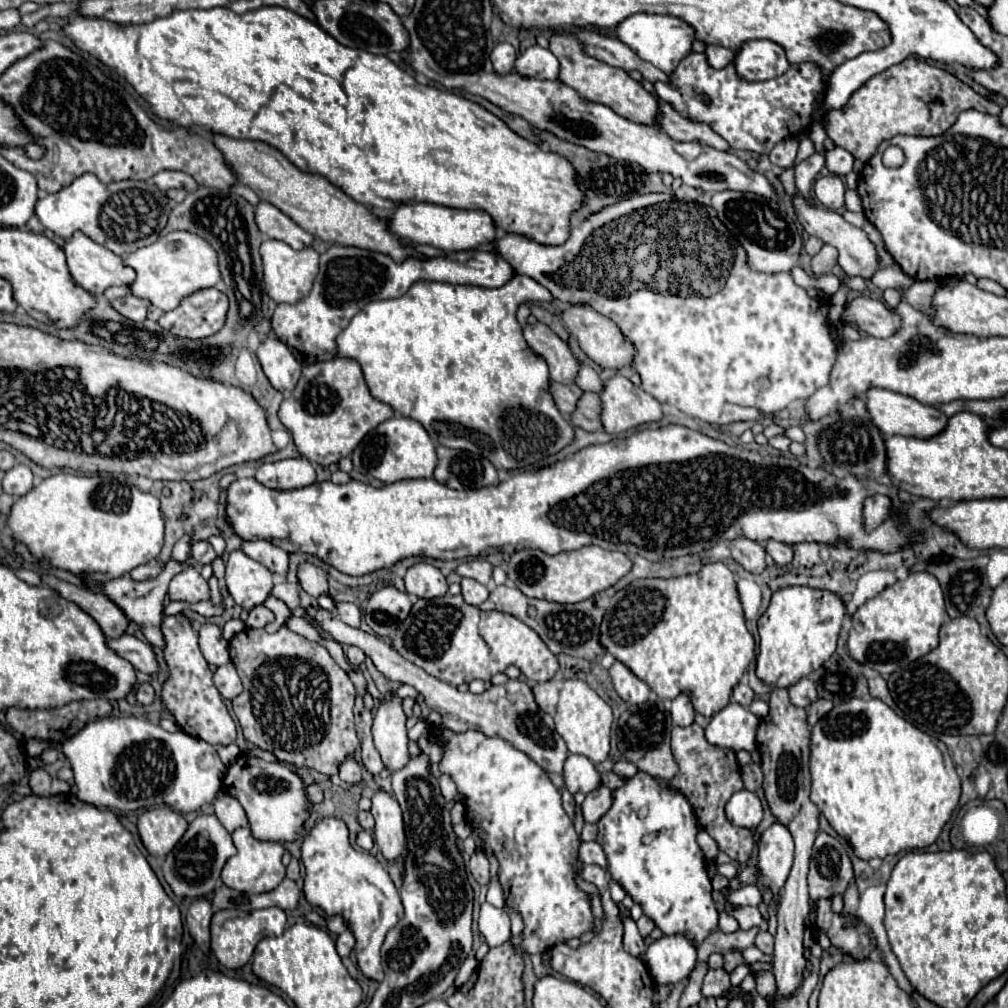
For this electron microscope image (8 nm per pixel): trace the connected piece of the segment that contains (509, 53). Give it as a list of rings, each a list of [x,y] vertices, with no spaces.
[[[503,42],[503,44],[497,44],[495,50],[491,52],[491,62],[493,62],[493,68],[499,72],[499,74],[509,74],[513,70],[513,64],[515,64],[515,58],[517,58],[517,52],[511,44]]]

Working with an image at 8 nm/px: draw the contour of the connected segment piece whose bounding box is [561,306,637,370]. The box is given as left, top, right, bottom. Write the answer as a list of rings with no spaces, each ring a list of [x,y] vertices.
[[[567,306],[563,310],[563,324],[569,330],[569,334],[573,334],[579,342],[579,346],[583,348],[583,352],[597,362],[601,368],[611,368],[611,370],[621,370],[621,368],[629,368],[633,366],[633,358],[635,358],[635,346],[625,338],[625,334],[617,328],[615,322],[611,322],[609,318],[597,314],[595,310],[587,308],[587,306]]]

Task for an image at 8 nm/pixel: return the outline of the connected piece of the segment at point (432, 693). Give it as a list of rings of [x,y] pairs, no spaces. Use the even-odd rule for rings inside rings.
[[[309,606],[307,608],[307,616],[313,618],[319,628],[323,632],[329,632],[329,636],[333,640],[337,640],[339,644],[353,644],[359,646],[375,664],[375,668],[389,680],[397,680],[401,684],[409,684],[413,686],[423,698],[425,704],[441,714],[443,726],[451,728],[451,730],[481,730],[483,734],[489,736],[499,736],[505,738],[509,744],[517,746],[517,750],[525,752],[529,758],[533,758],[545,772],[549,774],[563,774],[563,764],[569,756],[567,744],[565,740],[557,734],[553,718],[549,714],[545,714],[533,698],[533,692],[529,688],[527,682],[523,680],[509,680],[503,686],[491,686],[487,692],[483,694],[471,694],[471,692],[459,692],[457,688],[453,688],[447,682],[441,682],[433,676],[429,676],[425,670],[413,666],[409,660],[401,658],[401,654],[397,654],[389,644],[385,644],[381,638],[371,636],[359,628],[351,628],[345,622],[341,622],[335,614],[331,614],[329,610],[317,608],[317,606]]]

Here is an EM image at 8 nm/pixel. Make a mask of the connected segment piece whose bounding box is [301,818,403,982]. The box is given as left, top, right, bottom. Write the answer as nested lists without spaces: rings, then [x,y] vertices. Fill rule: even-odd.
[[[325,818],[317,822],[317,826],[305,836],[301,858],[307,868],[305,874],[305,898],[311,906],[317,906],[325,912],[325,916],[343,916],[349,930],[355,936],[355,954],[359,970],[371,978],[381,982],[383,968],[379,946],[385,934],[403,918],[403,904],[399,892],[389,878],[387,870],[365,850],[355,850],[349,842],[349,830],[343,820]]]

